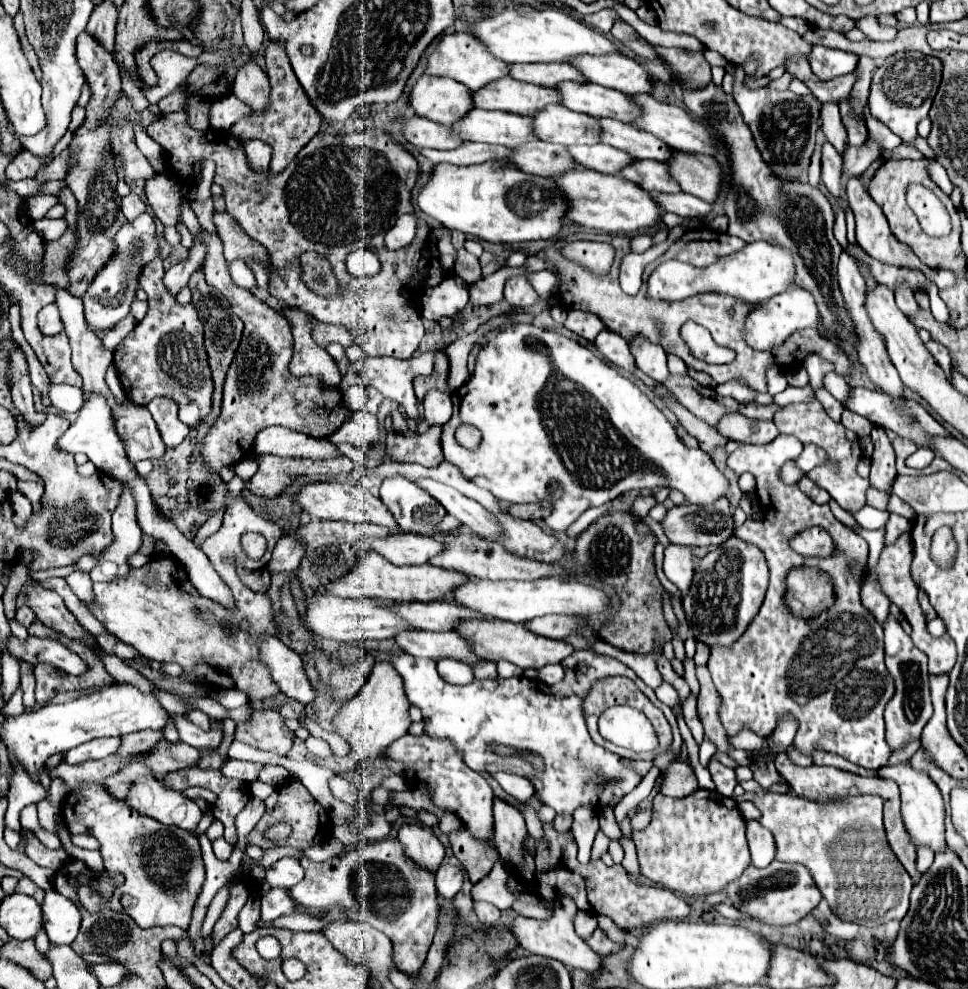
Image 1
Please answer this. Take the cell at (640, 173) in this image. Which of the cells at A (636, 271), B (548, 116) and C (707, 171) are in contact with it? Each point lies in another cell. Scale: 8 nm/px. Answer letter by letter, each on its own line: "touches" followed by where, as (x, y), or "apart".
A: apart
B: apart
C: touches (674, 177)

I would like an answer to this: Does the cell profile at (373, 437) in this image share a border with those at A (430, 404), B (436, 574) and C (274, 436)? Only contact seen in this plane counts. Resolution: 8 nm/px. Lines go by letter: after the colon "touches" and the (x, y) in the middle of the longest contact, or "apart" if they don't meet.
A: apart
B: apart
C: touches (332, 442)

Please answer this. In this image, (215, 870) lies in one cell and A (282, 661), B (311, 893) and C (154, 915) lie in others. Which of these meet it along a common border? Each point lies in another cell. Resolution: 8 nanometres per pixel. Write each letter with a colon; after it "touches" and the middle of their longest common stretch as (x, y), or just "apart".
A: apart
B: apart
C: touches (202, 883)

